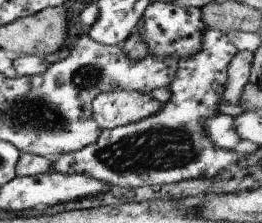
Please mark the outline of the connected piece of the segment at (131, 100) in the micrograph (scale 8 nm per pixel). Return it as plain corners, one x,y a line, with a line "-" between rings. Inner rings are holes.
111,88
95,96
92,102
94,121
102,129
114,129
157,114
163,108
161,102
151,98
150,93

